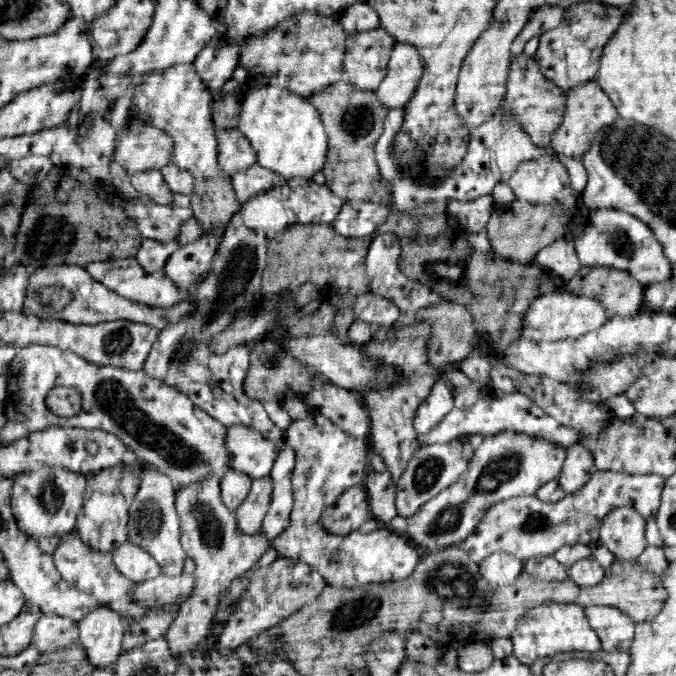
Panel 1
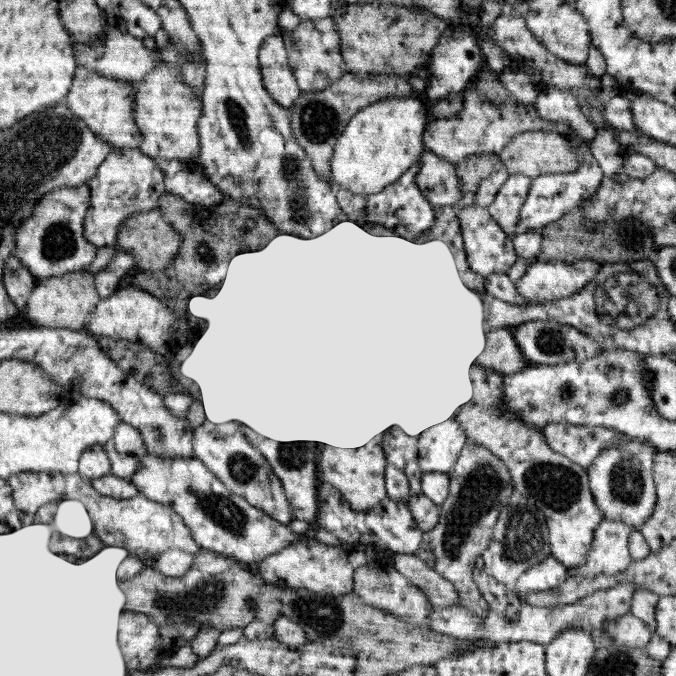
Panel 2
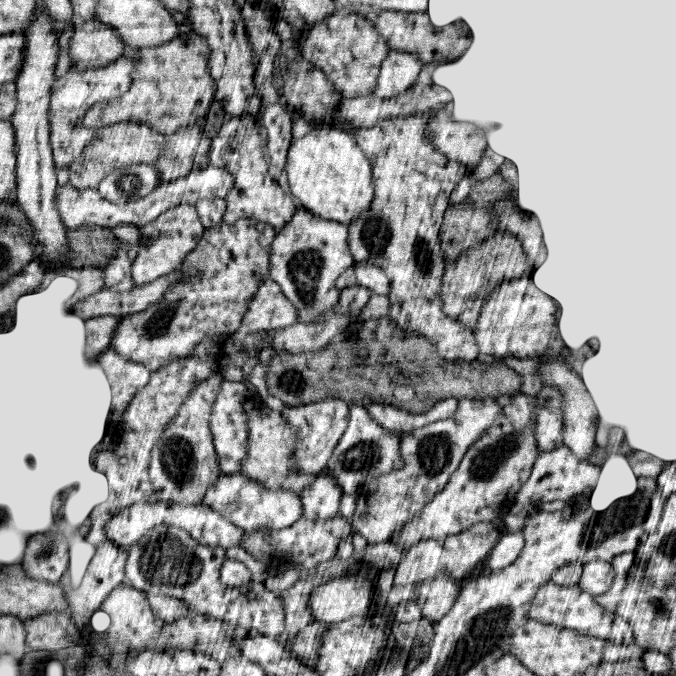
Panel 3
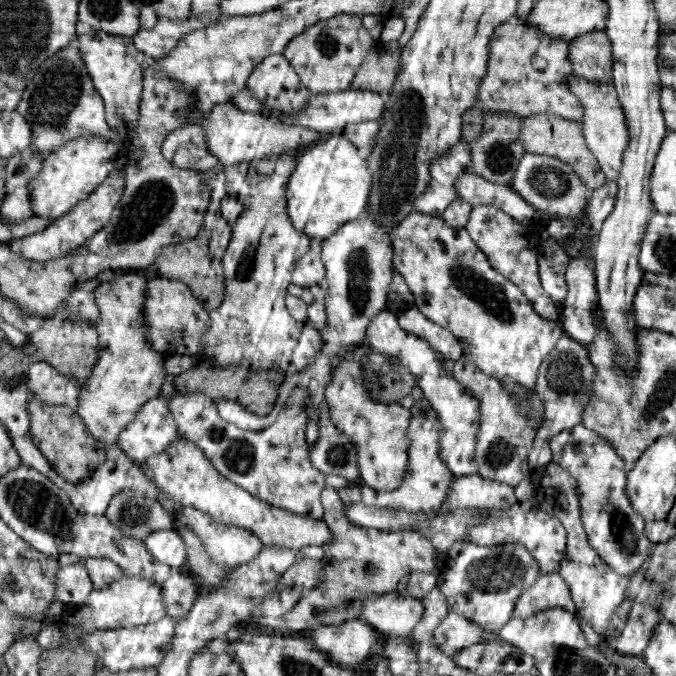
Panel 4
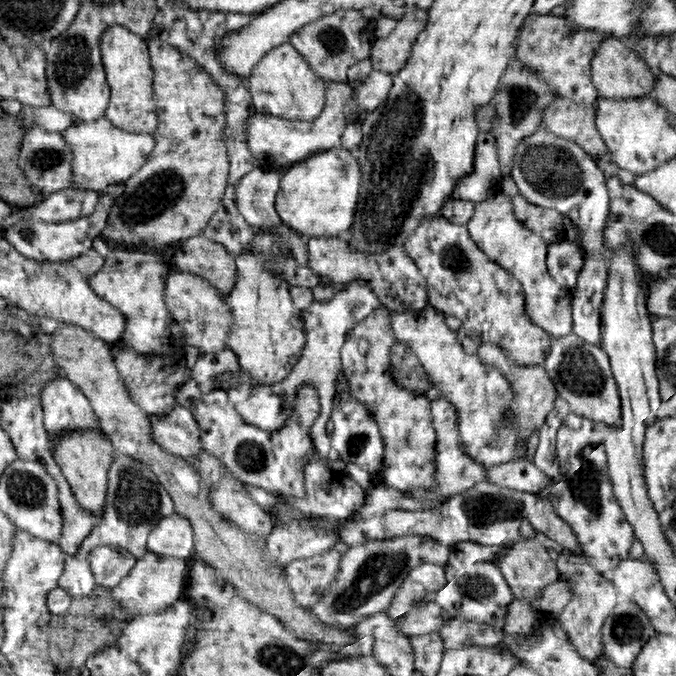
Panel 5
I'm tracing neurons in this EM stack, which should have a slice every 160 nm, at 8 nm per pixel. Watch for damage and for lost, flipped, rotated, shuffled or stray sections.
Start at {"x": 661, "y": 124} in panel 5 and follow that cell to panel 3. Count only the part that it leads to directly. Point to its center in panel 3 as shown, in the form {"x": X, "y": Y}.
{"x": 76, "y": 93}

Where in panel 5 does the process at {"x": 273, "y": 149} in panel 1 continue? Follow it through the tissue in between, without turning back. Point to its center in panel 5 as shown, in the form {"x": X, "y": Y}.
{"x": 316, "y": 198}

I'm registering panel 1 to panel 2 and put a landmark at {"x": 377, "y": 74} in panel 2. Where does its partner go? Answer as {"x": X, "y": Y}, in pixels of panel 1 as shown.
{"x": 298, "y": 74}

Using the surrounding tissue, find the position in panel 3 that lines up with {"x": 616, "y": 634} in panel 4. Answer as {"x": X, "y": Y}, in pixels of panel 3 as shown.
{"x": 59, "y": 634}

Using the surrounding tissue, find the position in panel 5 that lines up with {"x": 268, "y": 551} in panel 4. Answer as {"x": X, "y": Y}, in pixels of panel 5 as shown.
{"x": 277, "y": 543}

